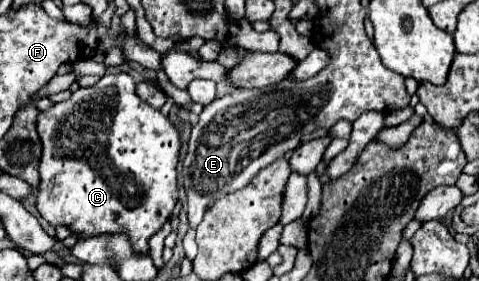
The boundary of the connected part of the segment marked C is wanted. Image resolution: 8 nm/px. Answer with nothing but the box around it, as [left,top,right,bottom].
[38,72,180,252]

